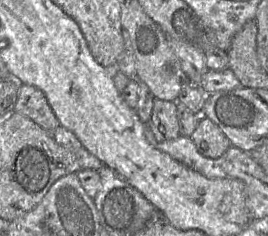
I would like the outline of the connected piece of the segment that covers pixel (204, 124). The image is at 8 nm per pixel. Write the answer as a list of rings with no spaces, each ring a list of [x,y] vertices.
[[[203,114],[199,118],[191,138],[199,154],[210,159],[221,157],[231,146],[221,129]]]

